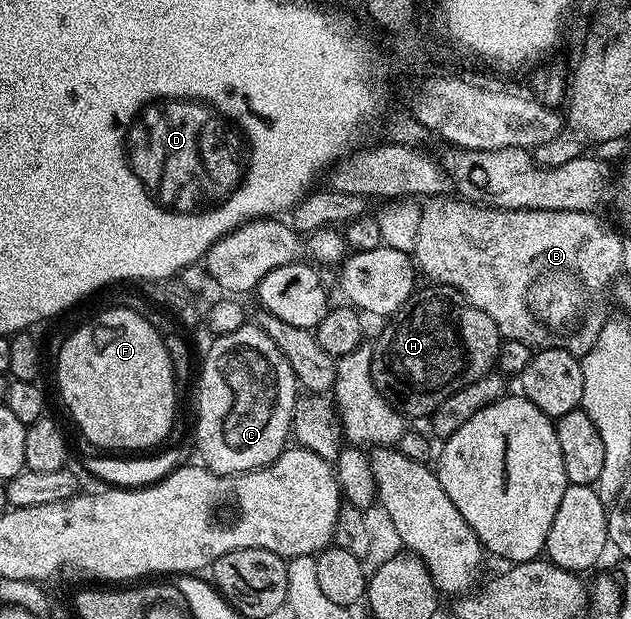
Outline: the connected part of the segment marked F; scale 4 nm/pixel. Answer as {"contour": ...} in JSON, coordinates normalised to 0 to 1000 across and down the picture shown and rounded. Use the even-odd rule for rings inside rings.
{"contour":[[[181,494],[176,501],[162,501],[144,520],[132,523],[125,533],[117,533],[98,553],[98,561],[92,565],[92,630],[98,635],[98,649],[111,661],[111,669],[117,674],[120,687],[130,693],[130,701],[149,721],[163,721],[168,730],[231,730],[247,721],[257,719],[269,701],[269,693],[276,688],[276,661],[282,656],[282,630],[276,609],[276,590],[273,582],[266,582],[266,562],[260,562],[258,535],[250,535],[228,509],[219,501],[204,501],[200,494]]]}

